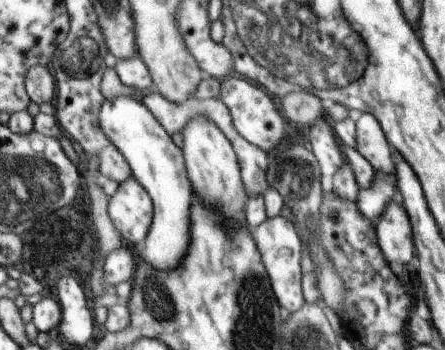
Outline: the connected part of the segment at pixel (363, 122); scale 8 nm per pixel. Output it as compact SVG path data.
M368 113L355 115L355 146L362 158L380 173L388 175L394 173L392 158L395 155L388 141L385 139L384 130L375 116Z

